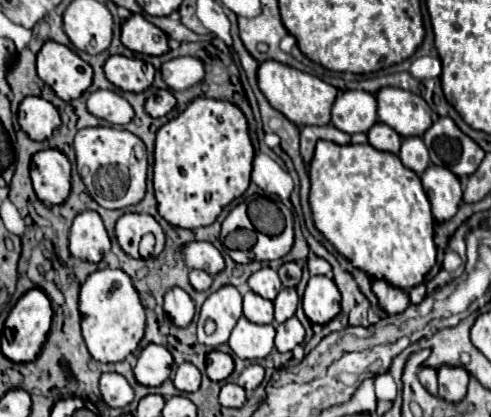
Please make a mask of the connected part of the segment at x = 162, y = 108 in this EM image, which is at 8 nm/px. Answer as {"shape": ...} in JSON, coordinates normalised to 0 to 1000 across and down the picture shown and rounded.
{"shape":[[[322,216],[314,230],[305,230],[293,249],[297,269],[310,278],[310,283],[326,283],[326,278],[338,278],[350,259],[358,254],[358,235],[350,230],[346,216]]]}

